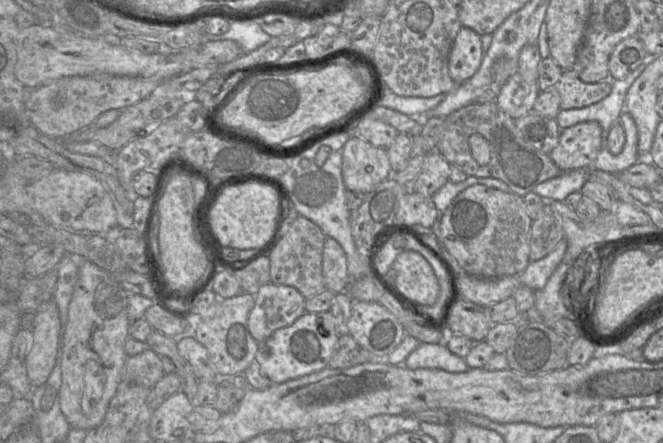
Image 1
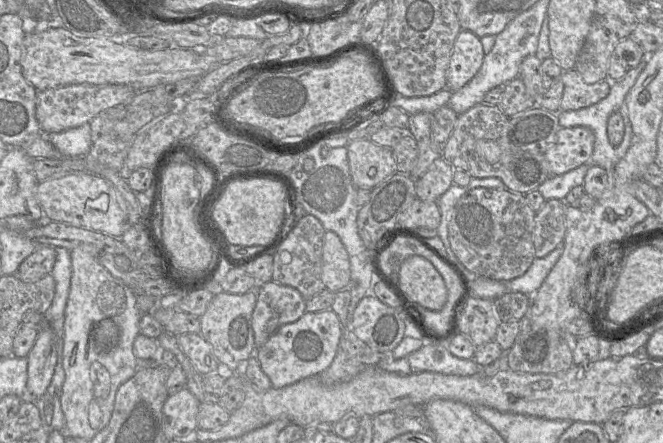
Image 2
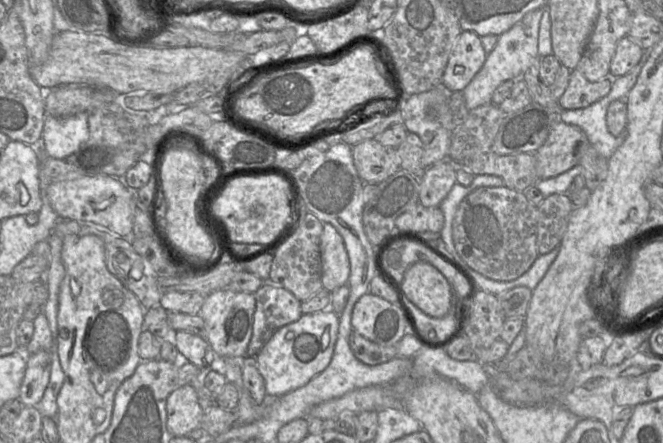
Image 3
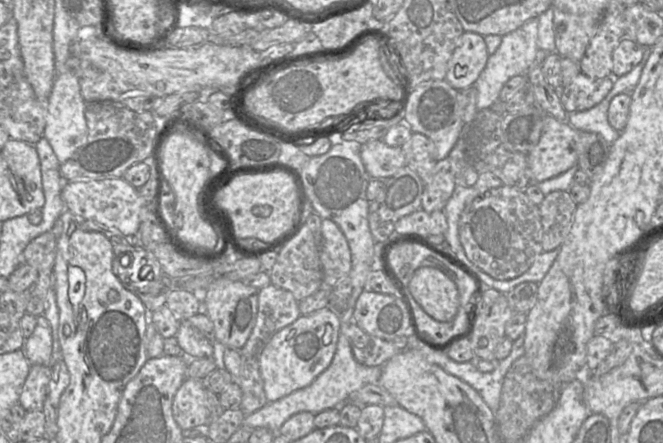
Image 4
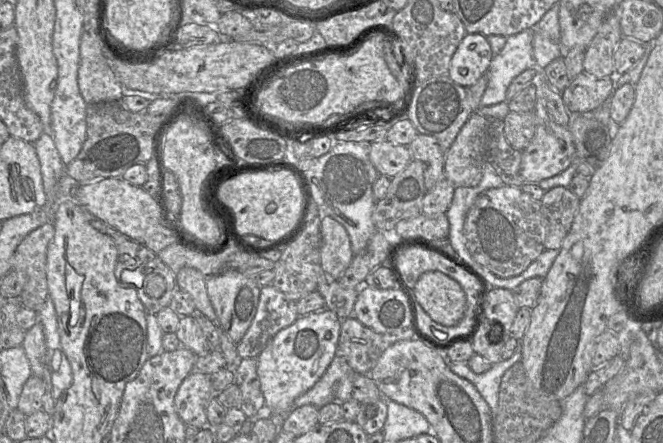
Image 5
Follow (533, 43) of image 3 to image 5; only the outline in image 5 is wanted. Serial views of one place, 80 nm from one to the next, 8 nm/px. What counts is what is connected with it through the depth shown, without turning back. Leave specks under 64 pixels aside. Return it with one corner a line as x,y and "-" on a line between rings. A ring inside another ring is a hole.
526,29
507,37
505,46
491,60
486,72
487,87
481,98
481,106
505,102
506,91
512,80
524,70
535,66
533,57
534,29

